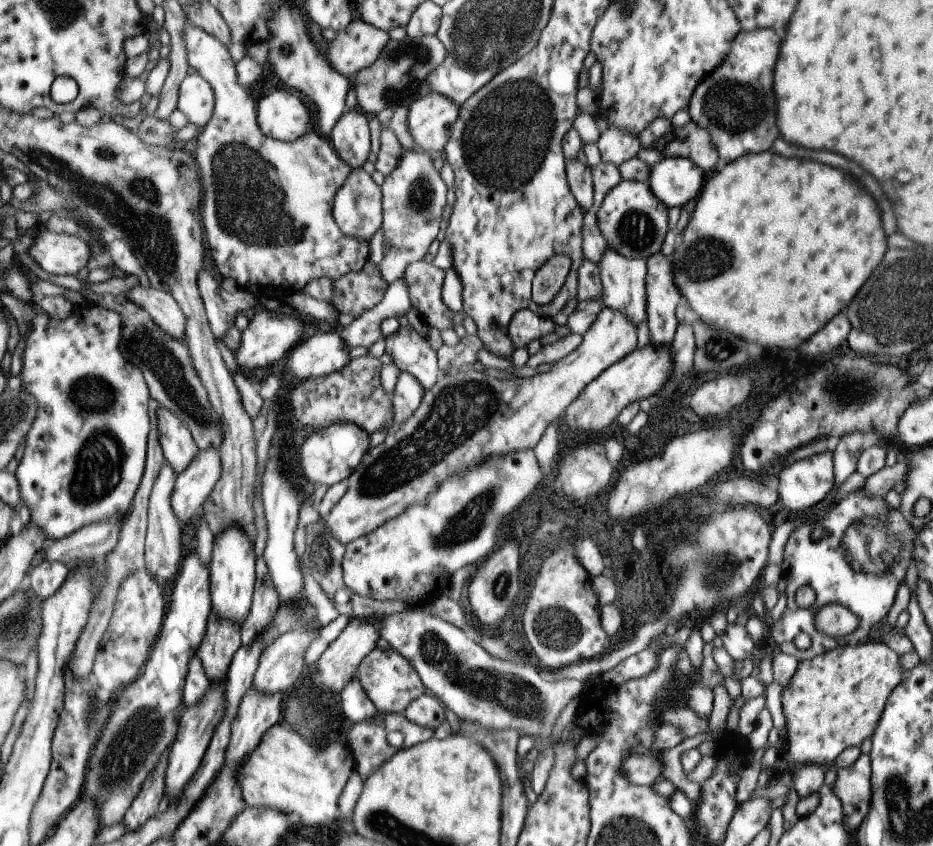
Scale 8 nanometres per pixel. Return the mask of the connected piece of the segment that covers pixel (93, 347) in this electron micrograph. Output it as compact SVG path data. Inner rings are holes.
M33 302L27 304L32 308L34 317L31 332L25 337L26 347L24 348L22 367L19 373L23 376L21 387L36 400L36 411L31 428L26 434L23 454L15 470L14 477L18 482L20 502L23 502L29 509L30 521L33 521L43 531L46 542L50 542L53 539L69 536L82 526L99 523L103 518L109 518L110 516L118 516L117 518L119 518L119 514L123 516L127 513L141 480L146 461L146 444L150 429L147 403L150 399L150 394L140 370L135 365L127 362L119 350L118 342L121 339L120 327L122 326L122 320L118 312L99 305L84 303L79 307L73 307L67 318L51 320L43 314L38 304L33 304Z

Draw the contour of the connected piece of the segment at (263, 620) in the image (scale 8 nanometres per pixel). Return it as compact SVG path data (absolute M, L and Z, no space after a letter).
M256 558L255 582L247 618L240 624L240 644L251 642L267 628L278 607L278 594L272 583L266 562Z

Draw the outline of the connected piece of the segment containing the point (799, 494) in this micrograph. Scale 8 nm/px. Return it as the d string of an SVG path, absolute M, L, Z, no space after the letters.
M832 452L804 458L781 469L778 500L791 513L815 505L833 488Z

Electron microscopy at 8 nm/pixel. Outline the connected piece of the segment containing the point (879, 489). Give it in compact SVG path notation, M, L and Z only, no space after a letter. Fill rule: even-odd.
M901 456L893 466L885 466L875 474L864 478L860 491L869 498L882 498L888 490L892 489L895 482L904 480L906 472L906 460Z

